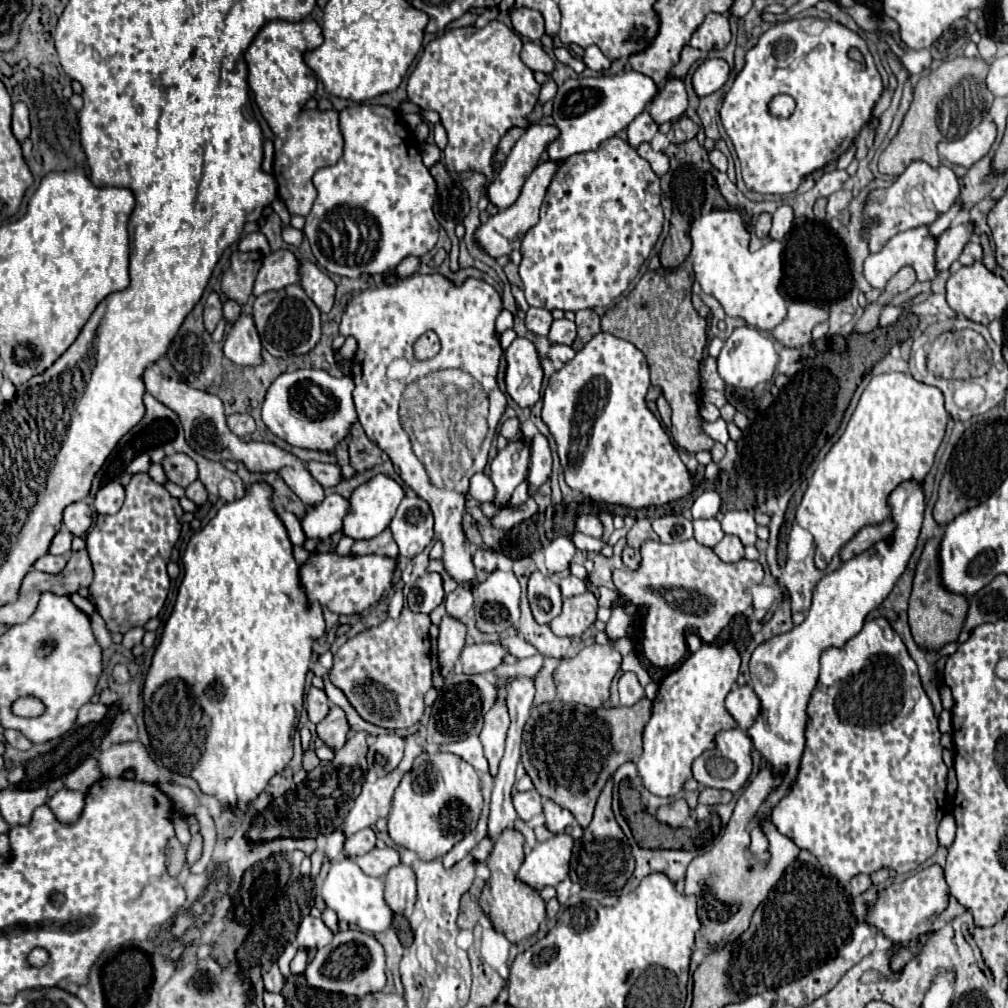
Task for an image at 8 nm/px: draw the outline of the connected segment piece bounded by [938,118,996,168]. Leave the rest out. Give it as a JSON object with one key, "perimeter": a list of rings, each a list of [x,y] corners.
{"perimeter":[[[990,118],[982,120],[974,130],[970,130],[964,138],[954,142],[940,142],[938,152],[952,164],[960,164],[970,168],[982,156],[986,156],[996,140],[996,126]]]}

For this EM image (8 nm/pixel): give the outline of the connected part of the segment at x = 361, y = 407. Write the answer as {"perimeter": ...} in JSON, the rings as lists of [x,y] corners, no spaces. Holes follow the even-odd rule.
{"perimeter":[[[428,274],[428,276],[410,276],[402,282],[386,284],[382,288],[362,290],[358,296],[350,300],[340,324],[342,336],[354,336],[358,340],[358,352],[354,356],[354,370],[358,372],[352,372],[356,382],[354,404],[356,404],[358,420],[362,428],[366,430],[368,438],[376,442],[390,456],[404,484],[408,484],[420,498],[424,498],[430,504],[434,520],[436,520],[436,534],[440,536],[440,542],[444,546],[444,552],[442,552],[444,570],[460,584],[474,584],[478,578],[476,568],[472,564],[472,554],[476,552],[476,546],[470,544],[462,532],[464,496],[468,492],[468,478],[484,470],[488,462],[490,440],[494,436],[500,416],[506,410],[506,396],[500,392],[496,382],[498,366],[502,358],[502,346],[500,346],[500,340],[496,338],[494,320],[500,314],[500,310],[502,310],[502,300],[498,292],[494,290],[494,286],[476,278],[468,278],[462,286],[454,286],[440,274]],[[428,330],[438,334],[442,350],[430,360],[416,360],[412,346]],[[396,358],[408,360],[412,368],[406,380],[388,382],[386,368]],[[446,368],[460,368],[472,374],[482,384],[490,400],[490,414],[488,414],[490,434],[486,442],[482,444],[480,452],[476,454],[472,470],[464,474],[464,478],[457,483],[456,489],[438,488],[430,482],[430,476],[424,464],[414,454],[410,438],[404,432],[398,418],[398,406],[400,406],[404,388],[430,372],[438,372]]]}

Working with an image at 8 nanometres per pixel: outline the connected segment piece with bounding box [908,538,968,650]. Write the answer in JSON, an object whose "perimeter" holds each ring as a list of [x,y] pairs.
{"perimeter":[[[932,538],[926,542],[924,552],[920,556],[920,562],[916,566],[912,596],[910,596],[910,608],[908,608],[908,622],[912,628],[912,636],[916,644],[920,644],[926,650],[942,648],[948,642],[956,642],[958,634],[964,626],[966,612],[968,612],[968,600],[962,594],[954,594],[946,590],[940,582],[940,560],[938,560],[938,548],[940,538]]]}

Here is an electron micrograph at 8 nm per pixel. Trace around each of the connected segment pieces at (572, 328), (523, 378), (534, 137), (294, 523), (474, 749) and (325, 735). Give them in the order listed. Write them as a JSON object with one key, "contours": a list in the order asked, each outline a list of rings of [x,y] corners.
{"contours":[[[[562,318],[562,320],[554,320],[552,326],[550,326],[550,332],[548,332],[548,340],[552,344],[566,344],[570,346],[576,338],[576,324]]],[[[514,338],[506,350],[506,390],[520,408],[532,408],[540,398],[544,370],[534,344],[528,338]]],[[[532,124],[522,134],[522,138],[514,144],[510,156],[506,158],[504,168],[488,188],[492,204],[504,210],[518,200],[524,180],[532,174],[542,154],[558,138],[558,134],[560,130],[556,126],[546,126],[546,124]]],[[[282,512],[280,518],[284,520],[284,526],[286,526],[286,530],[288,530],[288,536],[290,536],[292,544],[294,544],[294,546],[302,546],[302,544],[306,542],[306,534],[304,534],[298,518],[296,518],[294,514],[290,514],[290,512]]],[[[468,736],[460,742],[452,742],[440,748],[442,752],[452,752],[458,754],[460,758],[464,758],[466,762],[470,762],[478,772],[488,772],[488,760],[484,758],[482,752],[482,742],[476,736]]],[[[332,706],[328,716],[316,726],[318,738],[332,750],[340,750],[346,744],[348,732],[350,732],[350,726],[348,726],[346,714],[338,706]]]]}

